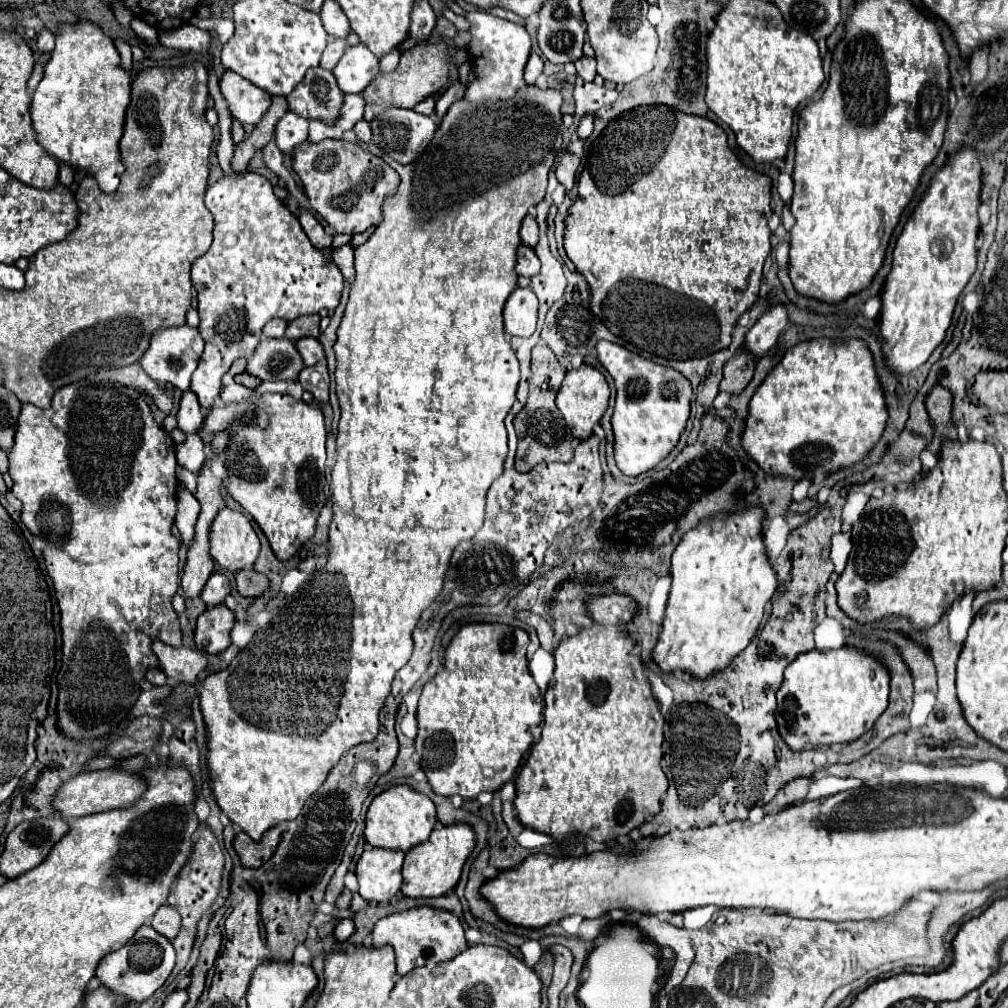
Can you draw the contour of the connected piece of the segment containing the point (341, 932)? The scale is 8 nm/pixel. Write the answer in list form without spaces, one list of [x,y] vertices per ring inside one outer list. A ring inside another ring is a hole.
[[[342,919],[342,921],[338,921],[338,925],[336,925],[336,929],[334,929],[334,937],[338,939],[338,941],[346,941],[352,933],[354,933],[354,921],[352,919]]]

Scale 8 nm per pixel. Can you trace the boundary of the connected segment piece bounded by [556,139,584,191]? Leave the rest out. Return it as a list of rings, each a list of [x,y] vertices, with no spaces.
[[[574,139],[568,143],[564,155],[560,157],[558,161],[558,167],[556,167],[556,177],[558,181],[566,187],[566,191],[570,191],[574,187],[574,181],[576,181],[576,171],[578,171],[578,165],[580,165],[580,157],[582,157],[582,147],[584,147],[584,141],[582,139]]]

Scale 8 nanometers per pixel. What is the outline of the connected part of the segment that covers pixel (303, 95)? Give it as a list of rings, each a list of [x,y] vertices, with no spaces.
[[[312,67],[286,99],[290,111],[298,113],[304,119],[334,121],[342,107],[342,97],[344,93],[338,89],[332,71]]]

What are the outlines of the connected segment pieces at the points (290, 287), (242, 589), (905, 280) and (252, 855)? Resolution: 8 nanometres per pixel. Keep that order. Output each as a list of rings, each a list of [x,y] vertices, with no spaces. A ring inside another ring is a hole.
[[[246,171],[246,173],[234,173],[234,175],[224,175],[222,179],[218,179],[212,187],[208,187],[206,191],[206,207],[208,211],[214,215],[214,241],[208,249],[206,255],[202,255],[194,265],[192,265],[192,285],[194,289],[198,291],[198,315],[200,315],[200,325],[198,325],[198,331],[206,343],[206,349],[200,357],[200,365],[198,369],[194,371],[192,375],[192,385],[190,389],[198,395],[198,401],[204,409],[212,409],[214,403],[218,401],[218,395],[220,395],[220,389],[222,389],[222,375],[230,369],[232,361],[240,359],[240,357],[252,357],[256,345],[260,343],[260,333],[262,333],[262,327],[274,319],[274,317],[280,317],[284,321],[294,321],[296,317],[302,317],[302,315],[312,315],[312,313],[320,313],[320,309],[326,309],[326,311],[334,311],[340,303],[340,295],[342,295],[342,283],[344,283],[344,277],[340,273],[340,269],[336,267],[334,261],[326,259],[324,253],[320,249],[316,249],[310,239],[306,237],[306,233],[302,231],[300,227],[300,221],[294,217],[294,213],[290,213],[290,209],[284,205],[284,201],[280,201],[274,193],[272,193],[272,183],[264,177],[264,175],[258,175],[258,173],[252,173],[252,171]]]
[[[242,569],[236,573],[236,585],[238,593],[244,597],[258,597],[266,591],[268,587],[268,577],[252,571],[252,569]]]
[[[960,147],[952,159],[944,167],[940,167],[922,197],[916,205],[914,213],[906,221],[896,247],[892,269],[886,277],[882,289],[882,311],[880,311],[880,331],[884,337],[884,355],[886,363],[892,371],[904,375],[926,363],[930,353],[942,343],[946,329],[950,327],[952,313],[956,301],[976,271],[976,241],[978,241],[978,205],[980,205],[980,189],[982,189],[982,171],[980,159],[972,147]]]
[[[280,825],[266,831],[258,843],[252,841],[246,833],[238,833],[234,839],[234,849],[240,857],[240,863],[244,867],[252,867],[252,869],[258,869],[260,865],[264,865],[272,857],[272,853],[276,851],[280,835],[282,835]]]

